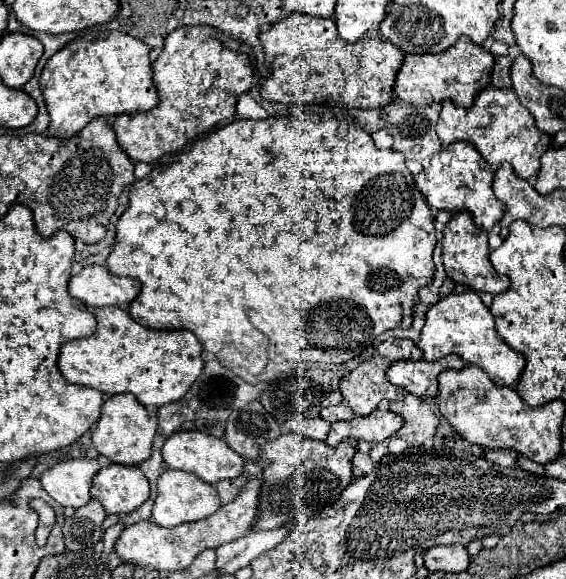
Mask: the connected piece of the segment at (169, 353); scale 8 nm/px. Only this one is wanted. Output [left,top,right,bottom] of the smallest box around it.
[59,306,203,406]

